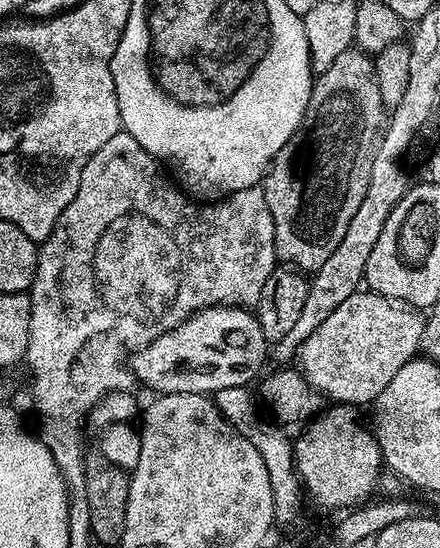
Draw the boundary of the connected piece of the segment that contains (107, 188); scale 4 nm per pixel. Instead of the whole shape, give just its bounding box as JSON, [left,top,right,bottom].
[26,132,278,480]

